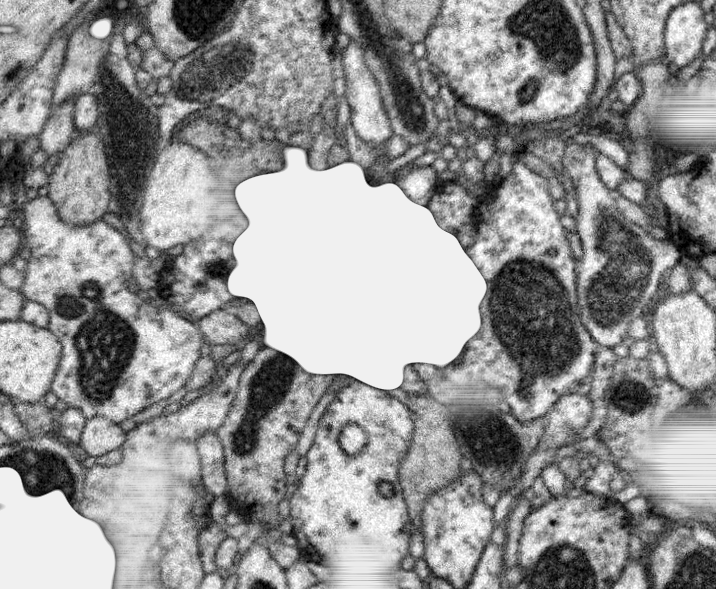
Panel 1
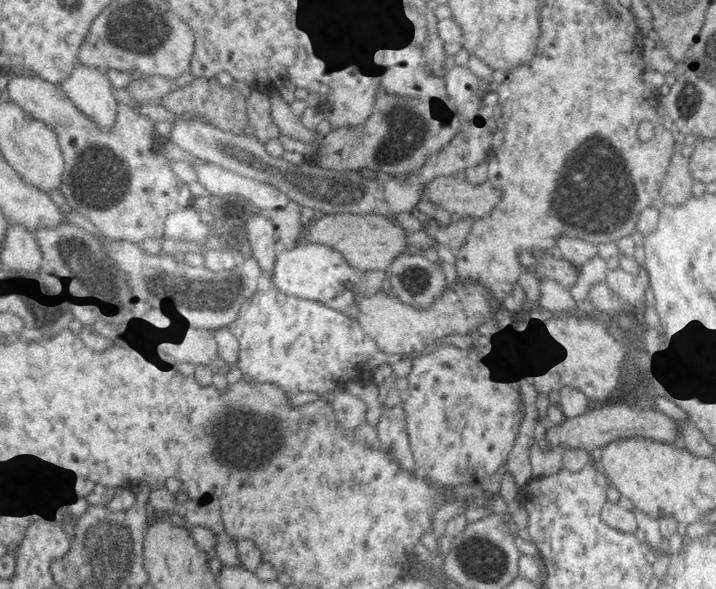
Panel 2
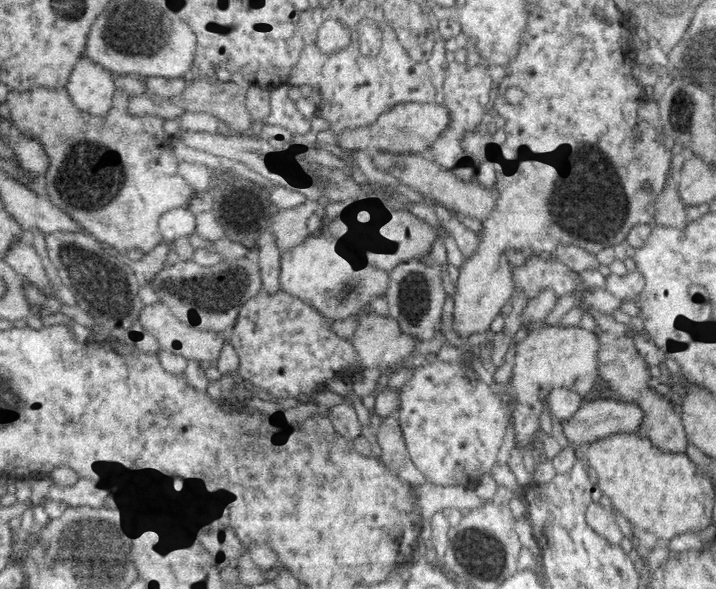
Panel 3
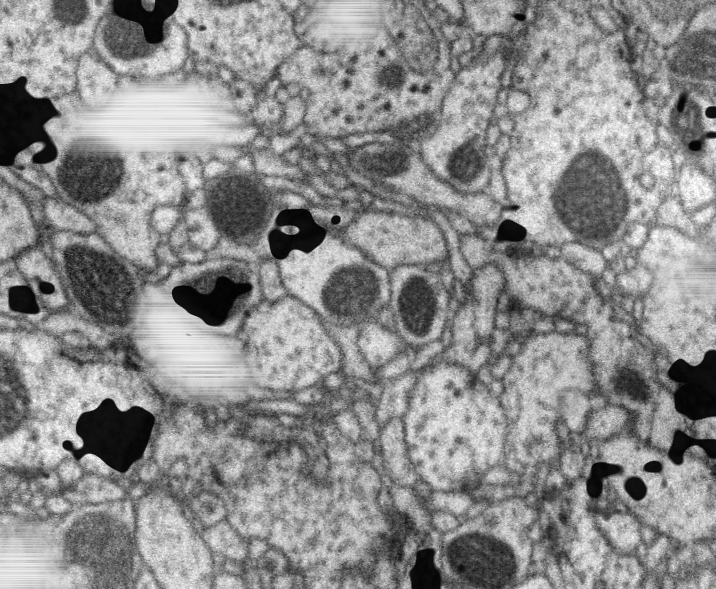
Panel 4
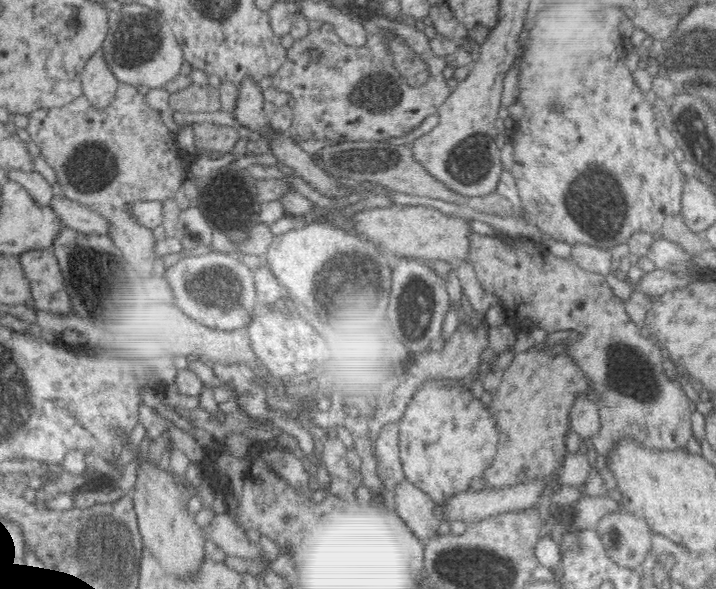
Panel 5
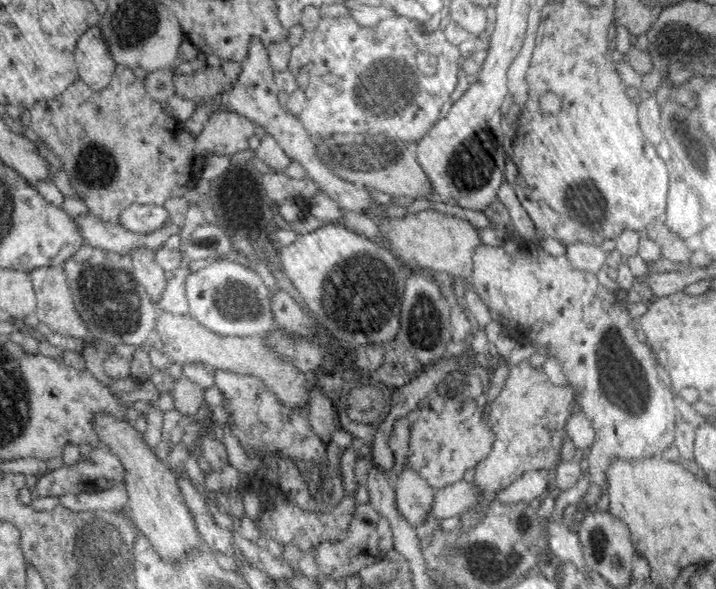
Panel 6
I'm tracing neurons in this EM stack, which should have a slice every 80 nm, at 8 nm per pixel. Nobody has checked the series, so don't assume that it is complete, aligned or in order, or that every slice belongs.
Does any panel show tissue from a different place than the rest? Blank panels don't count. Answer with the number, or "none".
1

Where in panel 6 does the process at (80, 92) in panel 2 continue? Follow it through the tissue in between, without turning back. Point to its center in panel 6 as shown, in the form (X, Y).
(93, 59)

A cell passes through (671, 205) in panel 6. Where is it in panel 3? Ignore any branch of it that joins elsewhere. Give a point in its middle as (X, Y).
(699, 184)

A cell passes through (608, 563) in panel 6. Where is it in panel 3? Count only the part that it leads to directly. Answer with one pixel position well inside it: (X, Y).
(603, 522)

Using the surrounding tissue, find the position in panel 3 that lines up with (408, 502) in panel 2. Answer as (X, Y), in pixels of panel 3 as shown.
(413, 499)

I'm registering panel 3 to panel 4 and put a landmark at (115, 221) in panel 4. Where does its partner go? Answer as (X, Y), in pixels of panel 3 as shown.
(114, 226)

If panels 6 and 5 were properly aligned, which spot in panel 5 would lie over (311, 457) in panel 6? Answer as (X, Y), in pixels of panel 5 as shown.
(302, 451)

